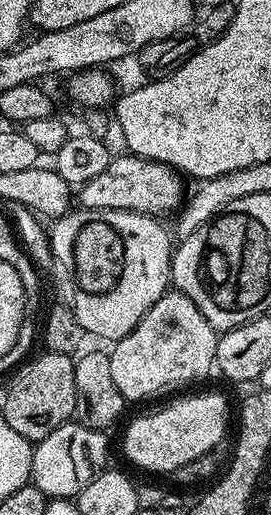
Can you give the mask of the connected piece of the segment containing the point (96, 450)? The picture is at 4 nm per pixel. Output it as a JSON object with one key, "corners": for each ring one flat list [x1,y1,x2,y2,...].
{"corners":[[79,422,63,424,58,430,54,430,46,438,42,438,32,450,32,475,31,483,42,490,42,494,49,498,75,498,86,485,92,481,98,472,105,471,108,460,108,440,103,431,95,428,87,428]]}

